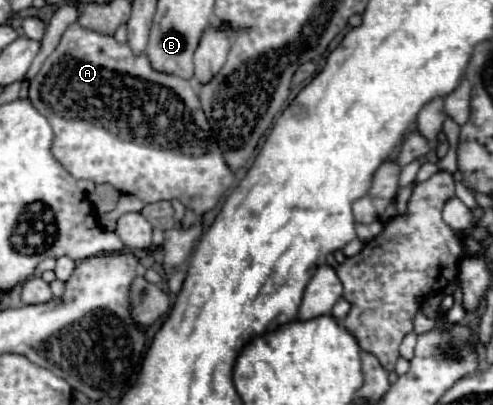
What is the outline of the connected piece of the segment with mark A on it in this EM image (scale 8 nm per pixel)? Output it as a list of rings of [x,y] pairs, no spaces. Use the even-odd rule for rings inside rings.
[[[76,22],[70,24],[56,50],[30,82],[28,100],[50,122],[54,130],[50,152],[74,178],[112,184],[118,192],[138,196],[142,202],[178,198],[198,216],[212,210],[234,182],[234,172],[228,168],[216,140],[210,140],[210,124],[194,84],[152,70],[146,54],[134,56],[128,44],[118,44],[112,36],[84,30]]]

